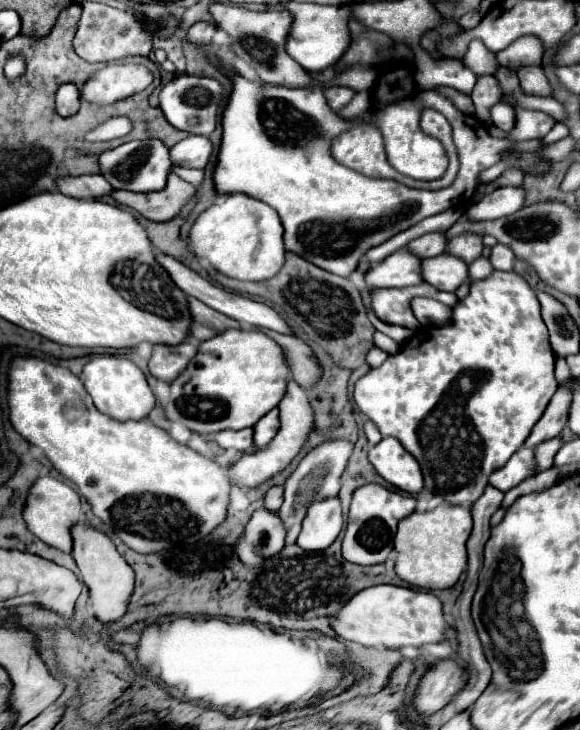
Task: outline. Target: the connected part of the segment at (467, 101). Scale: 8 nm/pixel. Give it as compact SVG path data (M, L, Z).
M440 87L438 91L440 91L440 93L444 93L446 97L450 97L450 99L454 101L454 105L456 105L462 113L466 113L466 115L474 115L474 103L472 103L472 99L470 99L470 97L462 95L460 91L450 89L450 87Z

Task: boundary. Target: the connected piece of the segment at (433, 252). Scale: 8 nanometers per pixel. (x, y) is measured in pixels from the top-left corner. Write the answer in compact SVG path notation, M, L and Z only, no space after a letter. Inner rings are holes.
M426 233L414 241L410 241L406 245L406 249L420 257L420 259L428 259L428 257L436 257L440 253L444 253L446 249L446 241L444 241L444 235L442 233Z

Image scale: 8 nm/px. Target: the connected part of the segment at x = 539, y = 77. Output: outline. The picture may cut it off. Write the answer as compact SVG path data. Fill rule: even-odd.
M520 67L518 79L520 79L520 85L522 85L522 93L552 97L552 87L550 87L542 67Z

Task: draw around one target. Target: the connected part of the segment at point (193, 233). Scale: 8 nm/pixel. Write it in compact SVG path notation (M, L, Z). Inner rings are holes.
M242 193L218 197L212 207L196 217L188 231L188 247L196 259L208 259L210 265L232 279L264 281L272 279L284 265L282 223L278 213Z

